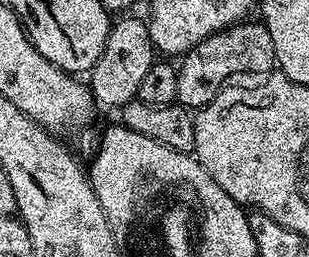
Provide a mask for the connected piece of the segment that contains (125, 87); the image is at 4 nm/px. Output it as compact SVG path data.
M129 16L118 17L121 19L118 22L116 19L110 25L107 44L103 44L103 52L99 52L99 60L95 60L95 64L87 72L87 85L90 92L93 93L93 101L98 107L114 106L114 108L120 108L127 105L128 102L134 101L139 92L139 84L143 81L143 76L147 76L147 68L151 68L155 61L155 47L151 40L148 21L144 17L125 17Z

